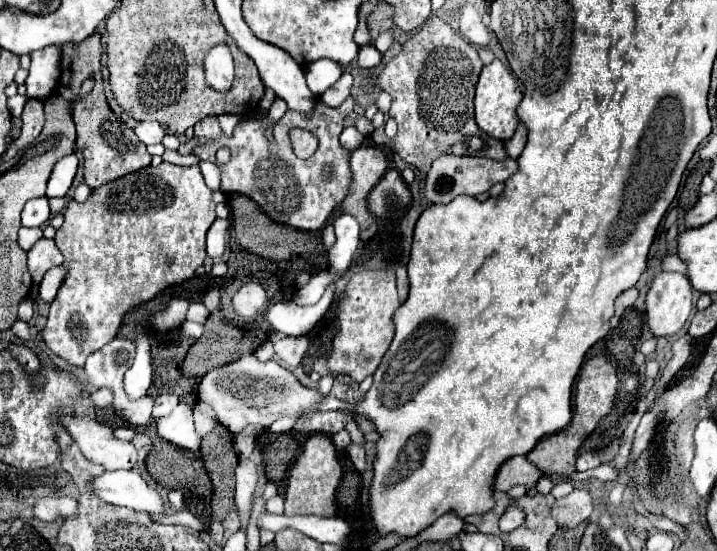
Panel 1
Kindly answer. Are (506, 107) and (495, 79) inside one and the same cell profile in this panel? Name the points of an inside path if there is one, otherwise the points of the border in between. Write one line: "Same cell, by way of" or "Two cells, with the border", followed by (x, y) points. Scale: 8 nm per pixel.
Same cell, by way of (507, 98)

